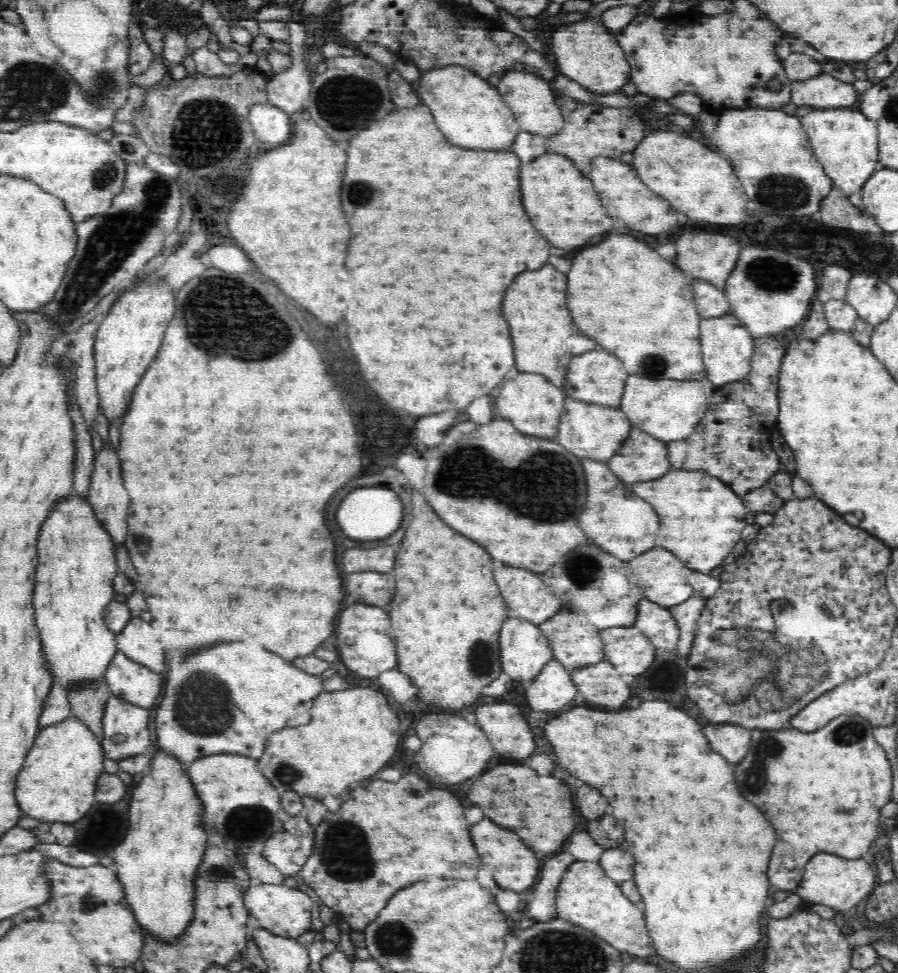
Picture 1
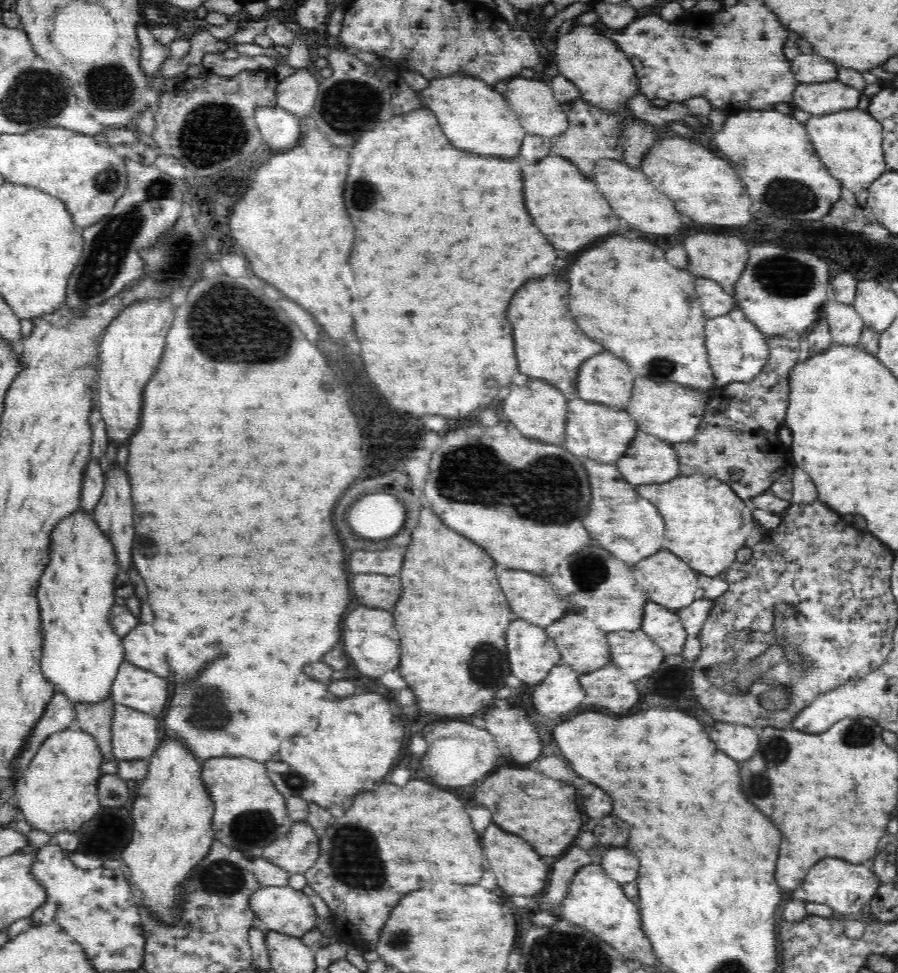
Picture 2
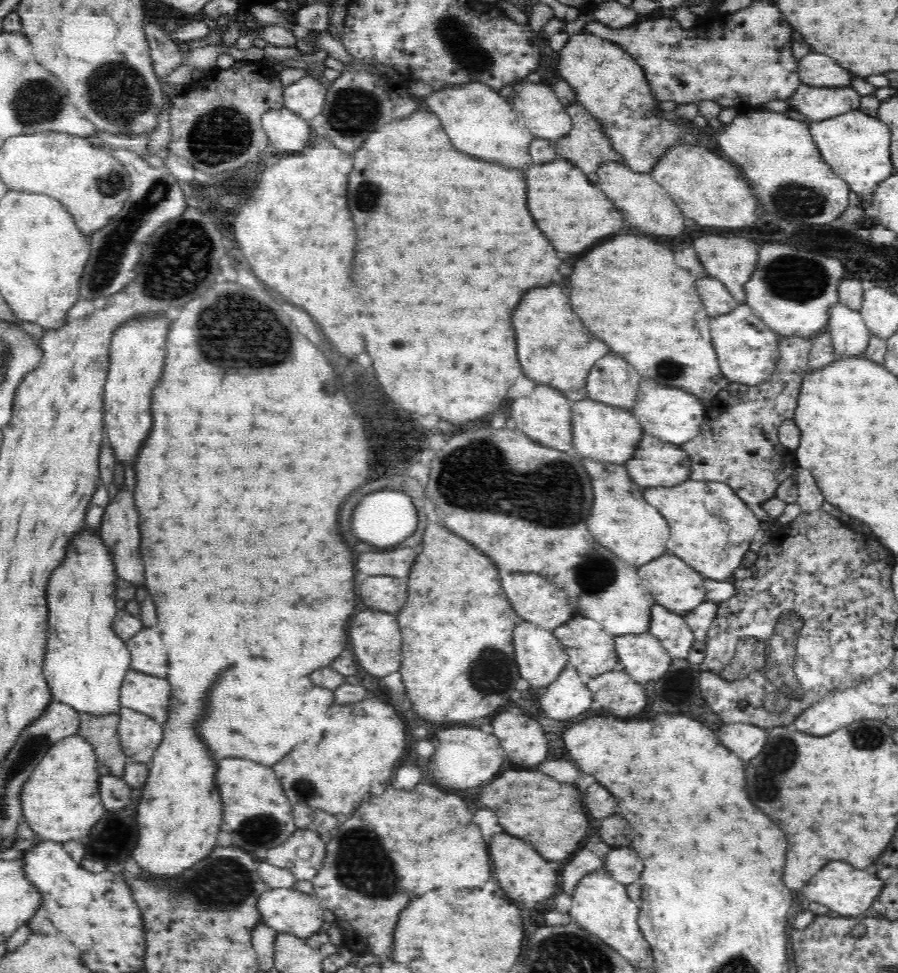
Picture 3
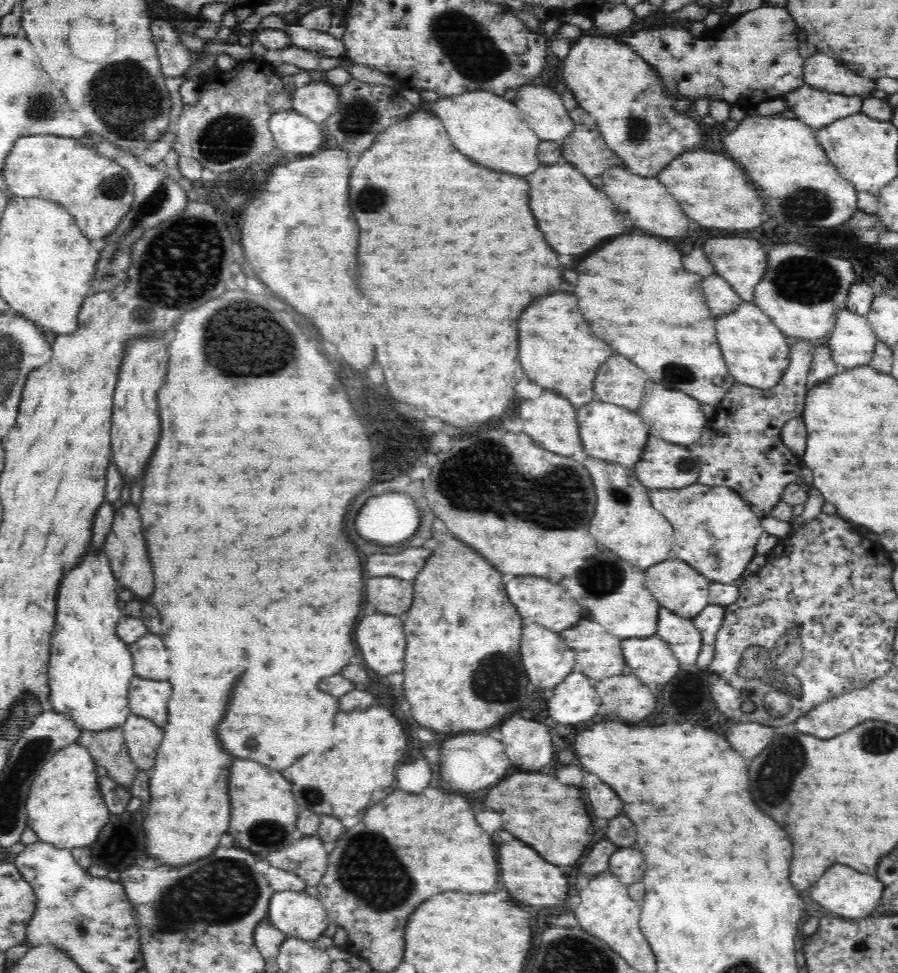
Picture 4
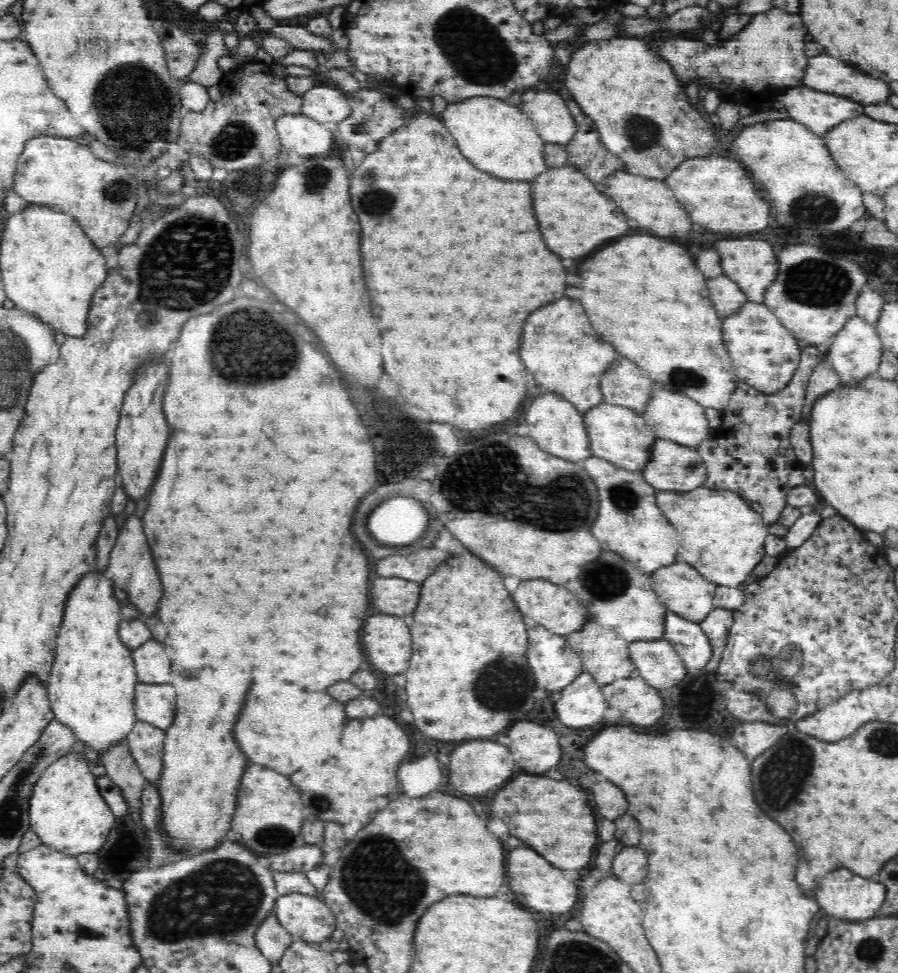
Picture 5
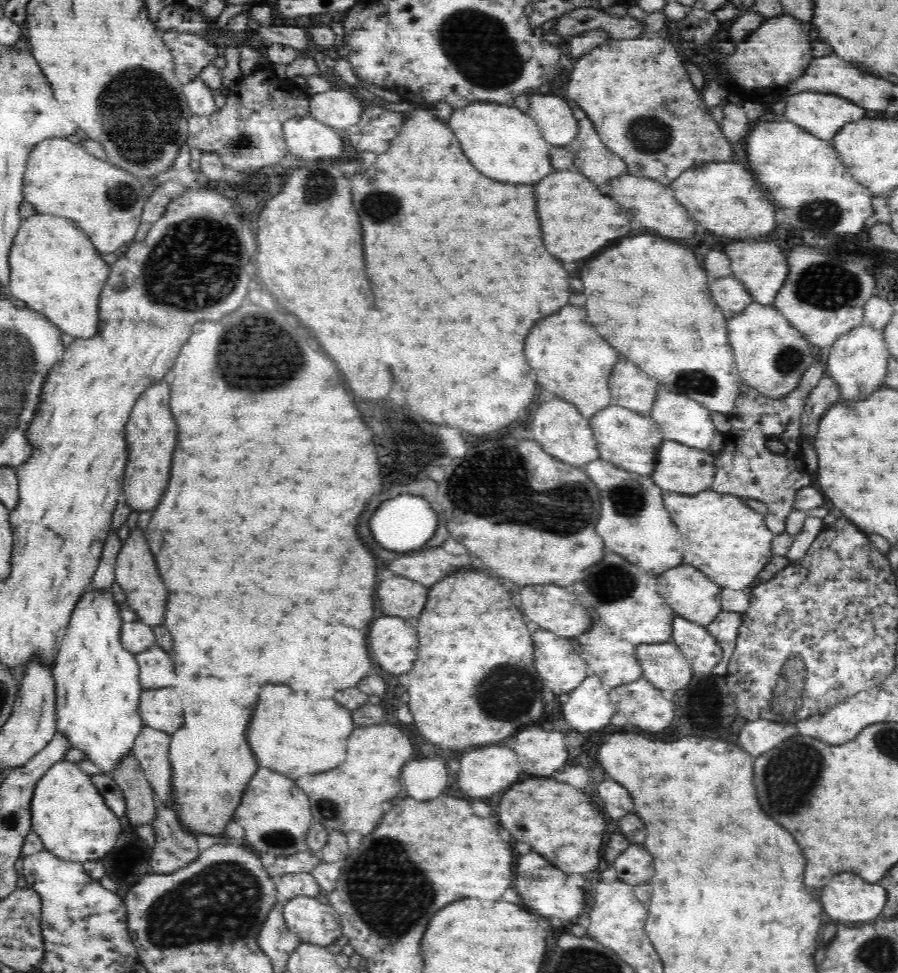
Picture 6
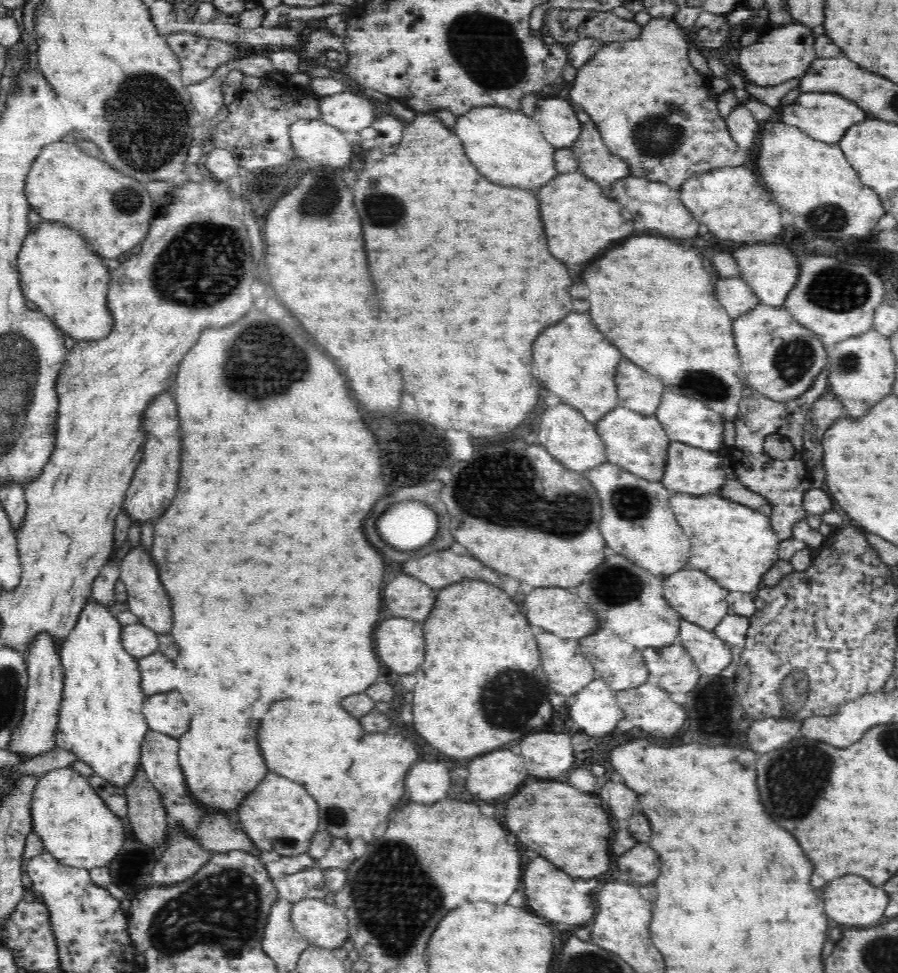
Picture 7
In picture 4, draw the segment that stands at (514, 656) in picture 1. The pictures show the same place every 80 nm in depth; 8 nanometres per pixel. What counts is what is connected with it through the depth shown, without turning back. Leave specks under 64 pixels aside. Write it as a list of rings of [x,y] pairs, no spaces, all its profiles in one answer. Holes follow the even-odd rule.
[[[526,622],[522,628],[522,642],[519,645],[522,664],[528,680],[543,689],[554,690],[572,670],[575,670],[575,653],[566,646],[559,633],[552,632],[538,624]]]

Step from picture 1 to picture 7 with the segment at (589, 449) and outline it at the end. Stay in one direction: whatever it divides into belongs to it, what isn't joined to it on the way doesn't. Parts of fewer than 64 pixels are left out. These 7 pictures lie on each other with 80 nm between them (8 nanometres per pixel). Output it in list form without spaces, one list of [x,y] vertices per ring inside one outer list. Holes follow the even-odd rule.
[[[618,405],[610,412],[604,413],[594,426],[602,437],[603,450],[608,462],[643,479],[659,482],[665,465],[666,448],[671,440],[667,438],[664,427],[655,415],[643,415]]]

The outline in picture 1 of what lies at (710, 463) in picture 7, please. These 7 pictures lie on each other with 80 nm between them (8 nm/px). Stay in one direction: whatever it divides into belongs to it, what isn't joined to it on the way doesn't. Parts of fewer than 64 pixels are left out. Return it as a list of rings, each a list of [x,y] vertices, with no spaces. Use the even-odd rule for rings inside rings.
[[[636,426],[630,428],[618,452],[605,462],[608,470],[627,485],[654,480],[672,469],[666,460],[665,444]]]

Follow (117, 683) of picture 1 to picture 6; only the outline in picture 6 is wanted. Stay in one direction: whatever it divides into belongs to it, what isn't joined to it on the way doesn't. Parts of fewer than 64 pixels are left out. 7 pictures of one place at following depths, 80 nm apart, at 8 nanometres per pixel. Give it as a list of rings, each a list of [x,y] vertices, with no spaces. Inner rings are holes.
[[[175,687],[142,688],[138,712],[145,726],[168,735],[183,726],[182,700]]]

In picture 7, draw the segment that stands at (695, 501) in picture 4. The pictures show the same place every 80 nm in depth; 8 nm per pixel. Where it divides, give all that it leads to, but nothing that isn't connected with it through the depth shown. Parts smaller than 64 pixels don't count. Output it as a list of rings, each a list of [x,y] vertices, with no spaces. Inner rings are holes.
[[[717,492],[700,496],[673,493],[670,506],[675,522],[690,539],[688,568],[705,572],[728,592],[753,594],[762,586],[762,576],[778,562],[780,539],[770,526],[770,517],[737,501],[726,499]]]

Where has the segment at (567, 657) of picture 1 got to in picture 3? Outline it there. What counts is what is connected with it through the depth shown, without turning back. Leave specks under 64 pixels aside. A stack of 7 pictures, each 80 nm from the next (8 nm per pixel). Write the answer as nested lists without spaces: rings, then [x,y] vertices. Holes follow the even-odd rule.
[[[572,617],[570,621],[551,630],[551,634],[558,639],[564,652],[567,653],[568,664],[585,678],[598,676],[608,669],[619,668],[619,660],[614,660],[614,638],[602,630],[602,626],[588,618]]]

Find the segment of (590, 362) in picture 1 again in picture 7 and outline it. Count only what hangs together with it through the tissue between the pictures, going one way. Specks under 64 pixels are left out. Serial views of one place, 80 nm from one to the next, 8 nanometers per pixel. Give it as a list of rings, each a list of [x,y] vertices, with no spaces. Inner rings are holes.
[[[622,358],[615,369],[614,382],[618,404],[643,415],[655,414],[662,392],[666,390],[658,377],[638,368],[626,358]]]

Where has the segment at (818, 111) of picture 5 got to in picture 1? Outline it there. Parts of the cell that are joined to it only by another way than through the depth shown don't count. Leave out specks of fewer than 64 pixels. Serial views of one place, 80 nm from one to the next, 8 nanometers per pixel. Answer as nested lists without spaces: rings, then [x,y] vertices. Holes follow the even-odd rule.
[[[827,73],[808,77],[806,80],[792,81],[790,92],[794,104],[813,110],[838,108],[850,110],[858,100],[858,92],[852,83],[842,82]]]

